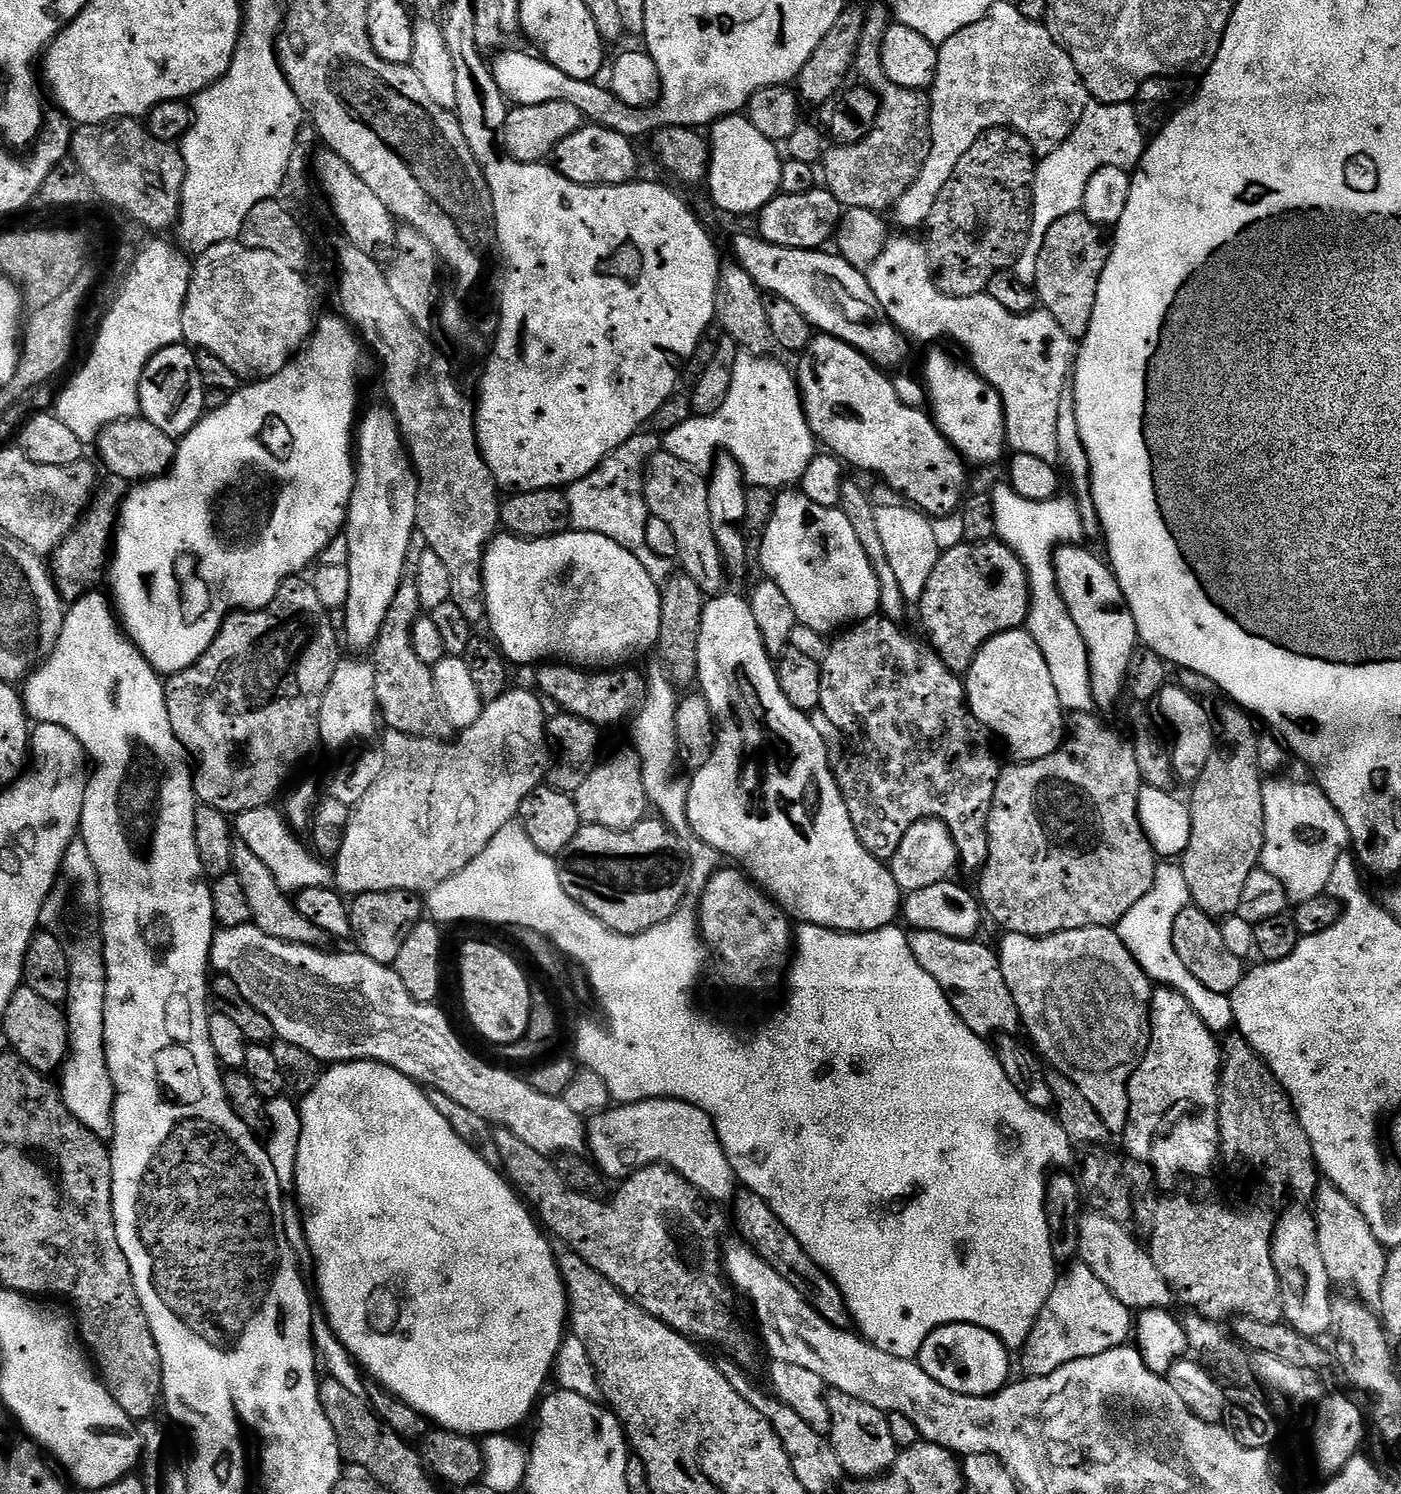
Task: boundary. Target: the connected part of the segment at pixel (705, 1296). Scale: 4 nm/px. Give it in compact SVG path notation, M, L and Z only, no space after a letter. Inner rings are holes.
M496 1128L495 1133L503 1175L535 1209L539 1223L553 1237L556 1235L555 1239L559 1243L579 1254L591 1268L598 1270L598 1274L606 1277L623 1296L627 1296L631 1303L637 1304L675 1332L681 1332L689 1340L701 1345L717 1344L718 1347L725 1348L728 1351L725 1353L731 1354L737 1364L748 1366L756 1348L748 1341L747 1334L740 1329L740 1324L732 1313L733 1293L722 1267L722 1247L720 1248L720 1239L724 1236L724 1220L726 1224L725 1209L724 1212L720 1209L723 1207L709 1200L667 1164L649 1164L647 1168L637 1168L621 1183L624 1185L617 1190L616 1197L614 1192L609 1200L595 1200L573 1190L561 1178L557 1165L548 1161L551 1159L545 1153L534 1150L534 1146L526 1146L522 1138L505 1128Z

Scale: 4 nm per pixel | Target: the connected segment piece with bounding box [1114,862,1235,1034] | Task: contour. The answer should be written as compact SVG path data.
M1176 862L1157 863L1154 886L1150 886L1146 898L1141 898L1120 919L1114 931L1122 938L1126 950L1134 954L1134 958L1153 985L1172 988L1182 994L1182 998L1186 998L1186 1002L1194 1006L1198 1018L1208 1023L1211 1032L1228 1034L1233 1031L1235 1025L1230 996L1214 994L1214 990L1202 986L1202 982L1198 982L1198 978L1194 978L1194 974L1186 970L1182 958L1178 958L1178 950L1174 950L1174 918L1178 918L1178 914L1182 914L1182 910L1191 904L1190 886L1186 886L1183 867Z

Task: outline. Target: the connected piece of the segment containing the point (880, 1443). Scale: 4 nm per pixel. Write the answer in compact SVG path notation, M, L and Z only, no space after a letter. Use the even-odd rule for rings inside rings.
M832 1394L828 1396L828 1408L832 1411L830 1439L838 1462L842 1462L845 1473L852 1478L875 1478L885 1475L898 1455L898 1445L890 1430L885 1413L858 1398Z

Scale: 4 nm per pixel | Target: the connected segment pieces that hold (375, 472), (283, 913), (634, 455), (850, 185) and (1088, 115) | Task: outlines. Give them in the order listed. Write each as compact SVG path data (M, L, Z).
M391 407L372 408L361 415L354 432L354 463L356 485L348 508L346 537L349 546L348 569L350 570L350 598L342 609L344 624L348 627L348 640L356 648L371 649L380 636L388 611L400 593L400 583L406 578L404 567L408 564L408 551L412 548L412 535L417 535L416 515L418 514L418 490L420 481L412 466L412 457L404 446L404 438L396 425L396 416Z
M241 842L233 843L232 846L232 872L238 878L238 882L242 882L242 890L246 890L252 923L258 930L262 930L262 934L270 934L270 938L278 938L282 942L305 944L311 948L320 948L322 942L325 943L324 932L318 930L318 926L314 926L310 918L302 918L302 914L298 914L295 903L279 888L274 874L267 869L266 864L254 854L254 851Z
M648 431L637 432L618 451L611 452L593 472L567 485L566 495L571 527L575 531L602 534L610 538L610 542L618 542L618 546L630 550L630 554L642 562L646 574L650 574L657 586L663 586L673 576L674 564L666 558L658 558L646 544L646 524L650 515L644 497L646 465L662 448L661 437Z
M885 83L884 89L879 89L880 113L872 133L857 144L832 146L824 153L822 161L822 184L845 209L864 207L868 211L879 214L886 213L910 190L917 178L920 177L922 166L930 154L932 145L932 106L929 97L923 91L915 92L897 84Z
M1089 103L1078 126L1074 126L1070 138L1066 138L1062 146L1058 146L1037 163L1032 187L1032 233L1028 236L1024 252L1014 265L1015 274L1022 278L1022 282L1035 285L1038 254L1050 226L1054 226L1058 218L1066 218L1083 209L1086 182L1090 182L1093 174L1106 166L1135 169L1144 156L1145 147L1146 133L1140 128L1136 109L1132 104Z

